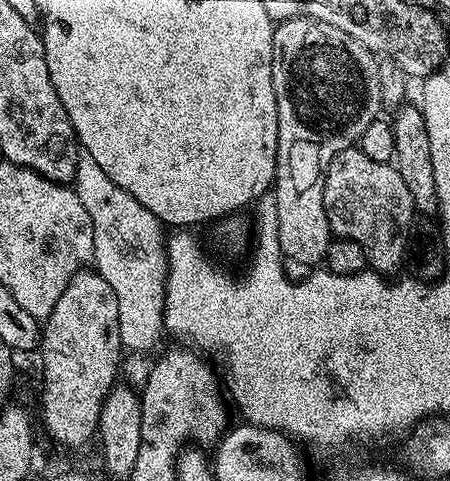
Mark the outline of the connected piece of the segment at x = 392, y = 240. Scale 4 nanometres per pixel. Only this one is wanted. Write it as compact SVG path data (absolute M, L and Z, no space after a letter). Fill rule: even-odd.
M360 146L339 150L339 154L331 158L331 166L327 166L323 210L327 210L327 222L334 237L363 246L366 265L372 271L382 274L402 271L415 224L415 209L411 193L393 164L374 162L363 154Z

